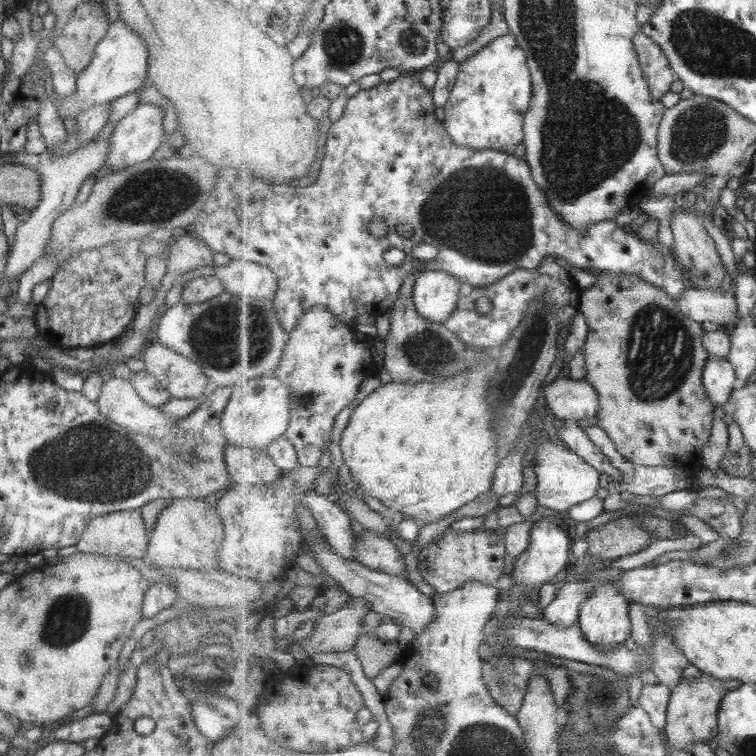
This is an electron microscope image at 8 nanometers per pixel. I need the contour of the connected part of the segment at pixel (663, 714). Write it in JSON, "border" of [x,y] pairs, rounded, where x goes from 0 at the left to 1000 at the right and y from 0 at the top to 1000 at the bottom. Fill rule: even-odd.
{"border":[[[857,903],[851,909],[847,931],[862,946],[865,958],[880,967],[884,958],[890,910],[873,903]]]}

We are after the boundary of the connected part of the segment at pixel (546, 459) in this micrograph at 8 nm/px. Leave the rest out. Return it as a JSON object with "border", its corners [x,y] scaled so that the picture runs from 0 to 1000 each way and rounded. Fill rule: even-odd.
{"border":[[[724,581],[712,587],[712,597],[706,604],[709,610],[708,628],[712,632],[708,651],[712,657],[710,664],[718,669],[739,676],[745,681],[751,679],[757,669],[791,656],[795,624],[751,590],[746,593],[746,590],[738,590],[730,582]]]}

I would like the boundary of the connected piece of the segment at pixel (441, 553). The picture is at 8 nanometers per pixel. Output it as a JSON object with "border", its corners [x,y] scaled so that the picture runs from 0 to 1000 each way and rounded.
{"border":[[[594,697],[583,710],[569,716],[552,735],[552,750],[561,769],[579,784],[594,784],[616,775],[619,770],[638,770],[656,775],[669,759],[671,712],[651,700],[603,702]]]}

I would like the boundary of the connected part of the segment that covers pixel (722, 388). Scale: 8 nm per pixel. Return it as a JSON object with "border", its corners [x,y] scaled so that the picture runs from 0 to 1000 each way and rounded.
{"border":[[[940,470],[931,495],[933,511],[937,513],[939,526],[944,529],[946,537],[959,537],[968,526],[975,505],[974,484],[964,474],[951,474]]]}

